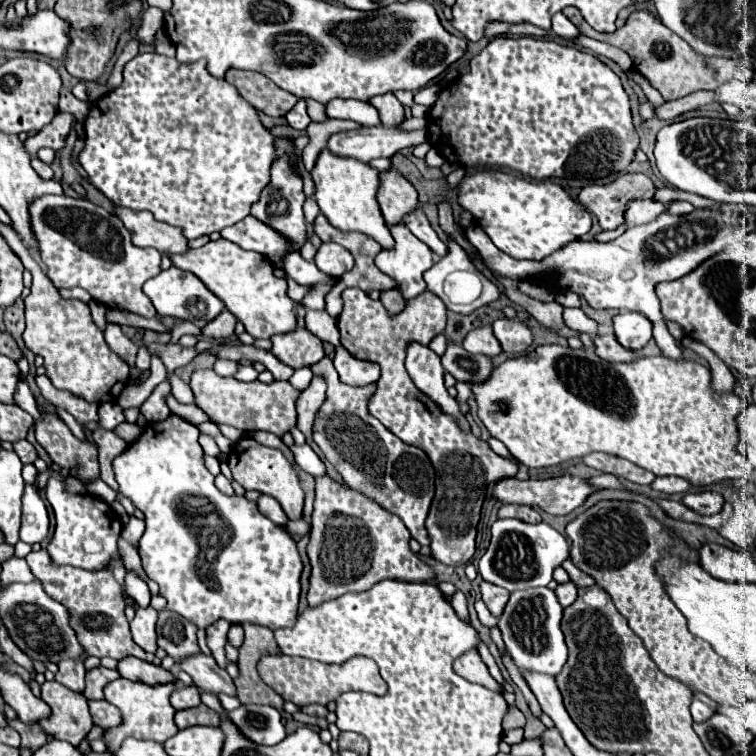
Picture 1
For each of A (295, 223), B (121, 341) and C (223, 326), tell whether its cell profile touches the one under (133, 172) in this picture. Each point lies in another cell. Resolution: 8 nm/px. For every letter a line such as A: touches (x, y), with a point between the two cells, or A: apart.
A: touches (269, 175)
B: apart
C: apart

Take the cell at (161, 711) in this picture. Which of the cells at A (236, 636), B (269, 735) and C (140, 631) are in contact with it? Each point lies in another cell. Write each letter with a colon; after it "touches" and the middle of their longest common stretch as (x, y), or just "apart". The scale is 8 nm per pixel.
A: apart
B: apart
C: apart

